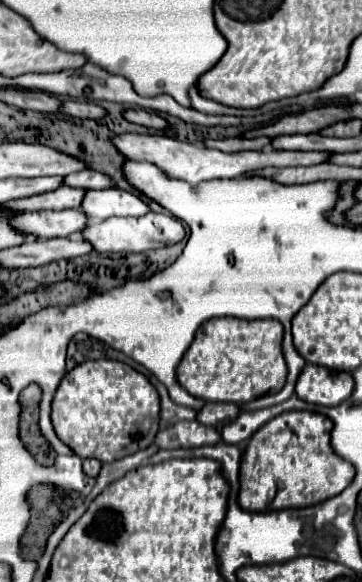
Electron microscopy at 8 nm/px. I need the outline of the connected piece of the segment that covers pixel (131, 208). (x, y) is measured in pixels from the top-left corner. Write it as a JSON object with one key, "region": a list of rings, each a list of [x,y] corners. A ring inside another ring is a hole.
{"region":[[[124,189],[88,191],[84,197],[84,203],[82,203],[82,209],[90,219],[142,217],[142,215],[150,213],[148,203],[144,203],[132,191],[124,191]]]}

